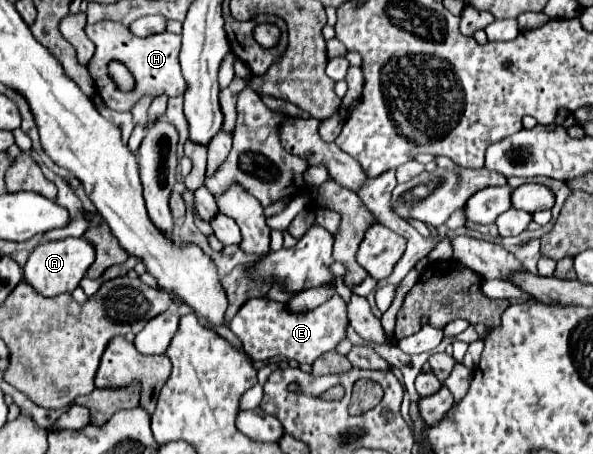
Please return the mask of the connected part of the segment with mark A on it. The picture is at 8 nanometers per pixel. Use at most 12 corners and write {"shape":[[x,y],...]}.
{"shape":[[83,237],[45,241],[23,267],[41,295],[71,293],[95,261]]}

